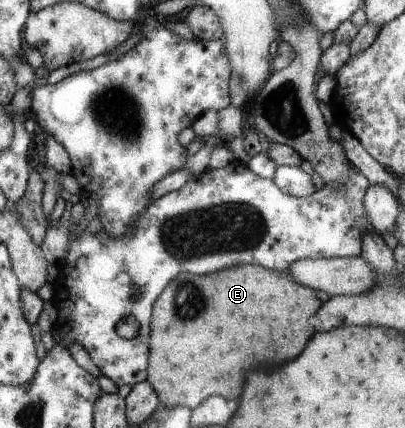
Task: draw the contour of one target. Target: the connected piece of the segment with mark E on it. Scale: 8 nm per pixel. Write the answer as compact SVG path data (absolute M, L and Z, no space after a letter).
M245 264L245 266L235 266L229 270L221 270L209 276L193 276L193 274L181 274L177 282L169 284L169 290L157 297L156 304L152 308L151 332L149 335L149 346L151 347L151 356L148 360L148 378L147 381L155 389L157 398L162 406L187 406L189 410L194 410L202 402L208 400L209 396L223 396L229 400L235 400L241 396L241 388L245 384L245 374L255 368L267 368L267 366L279 366L283 362L277 362L273 358L283 358L285 362L297 358L309 338L315 334L313 326L309 323L309 318L319 310L324 303L319 300L315 290L312 287L305 286L304 283L297 282L293 274L287 274L286 271L275 271L257 266L257 264Z

